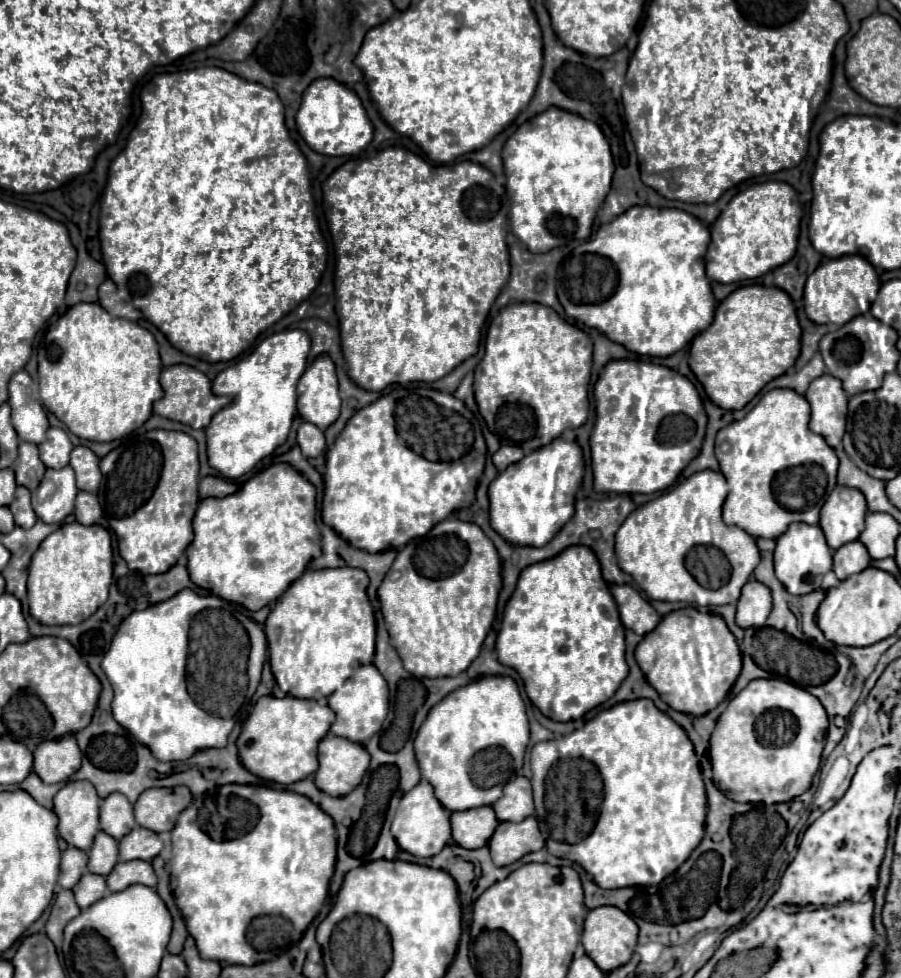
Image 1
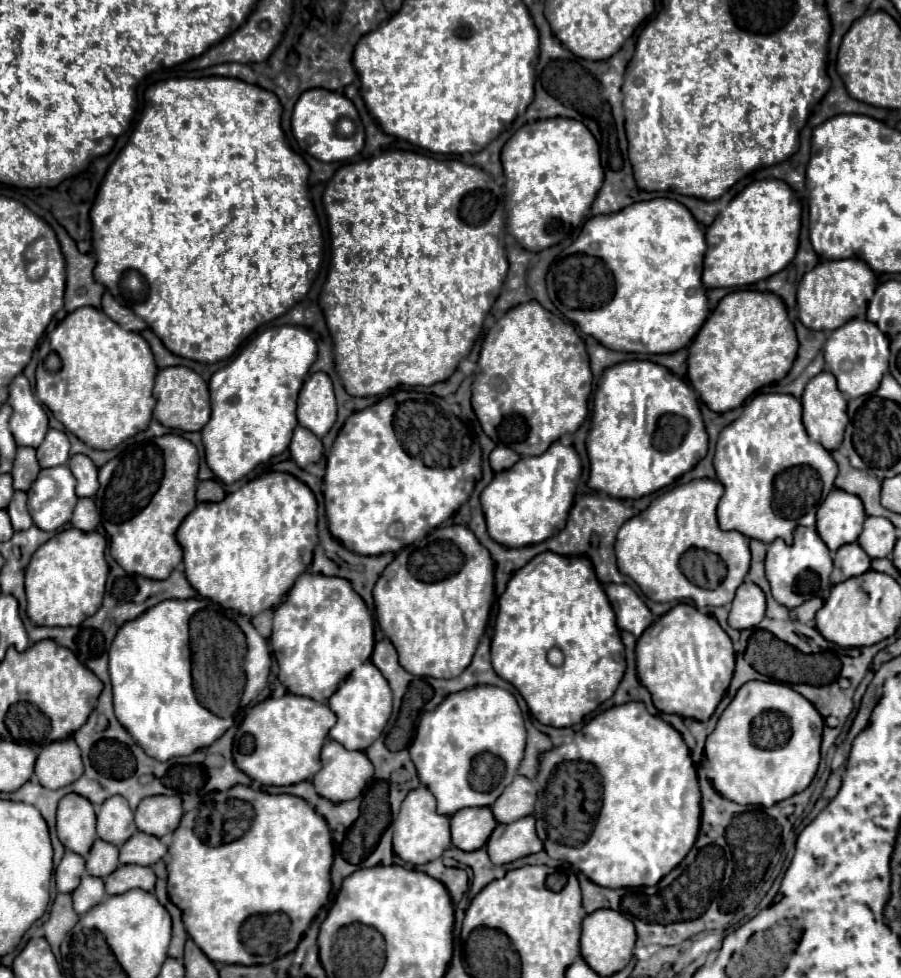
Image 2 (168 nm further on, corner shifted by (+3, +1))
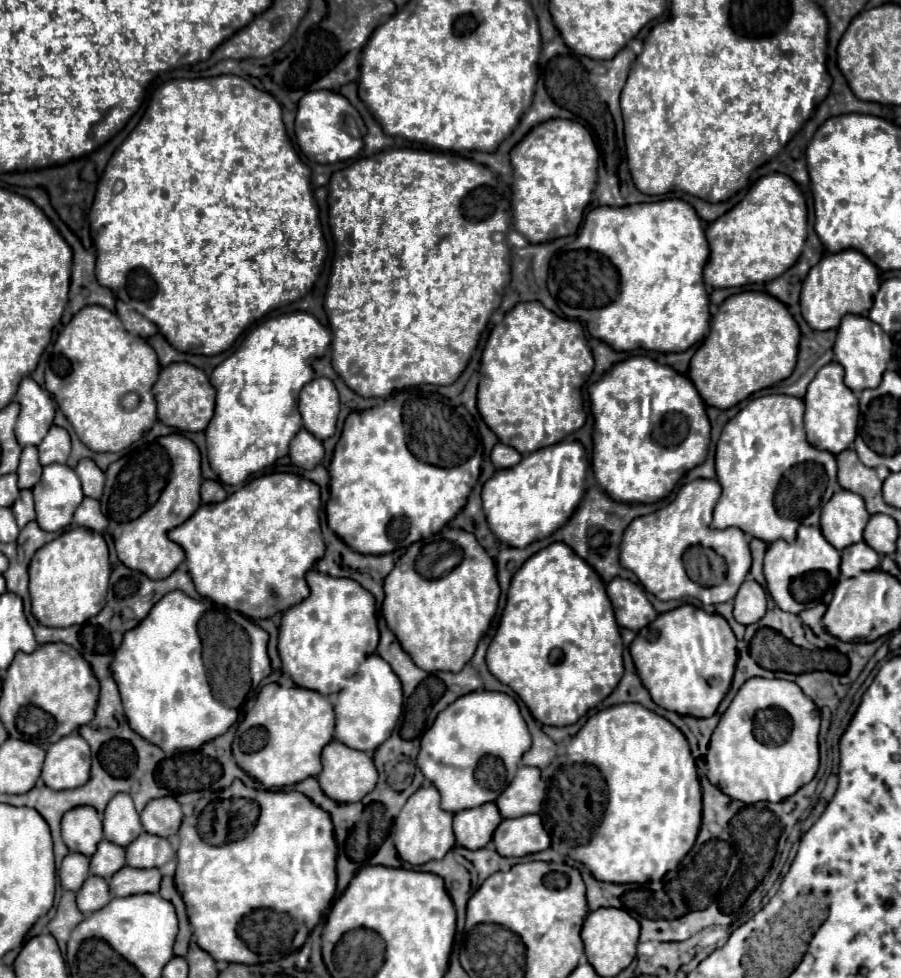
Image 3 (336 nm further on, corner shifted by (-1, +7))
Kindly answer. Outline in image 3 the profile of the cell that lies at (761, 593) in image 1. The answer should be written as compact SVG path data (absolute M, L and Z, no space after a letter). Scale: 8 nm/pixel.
M747 578L735 596L735 608L733 608L735 620L747 626L759 622L765 616L765 610L767 610L765 590L753 578Z

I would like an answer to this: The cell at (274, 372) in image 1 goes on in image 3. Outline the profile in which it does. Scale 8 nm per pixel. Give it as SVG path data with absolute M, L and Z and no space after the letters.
M309 312L283 314L279 318L269 318L257 324L241 342L241 346L223 360L211 374L211 384L217 390L215 416L211 418L207 436L207 456L213 472L223 484L241 484L251 474L273 464L277 458L289 452L289 442L303 426L301 414L297 410L299 390L313 378L313 360L327 352L331 334L325 326L317 322Z

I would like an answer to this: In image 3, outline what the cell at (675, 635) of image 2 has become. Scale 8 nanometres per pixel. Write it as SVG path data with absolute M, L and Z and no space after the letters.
M683 604L665 612L663 620L655 620L655 632L647 632L647 628L643 628L635 640L639 640L639 652L635 652L639 660L633 660L635 668L657 706L695 718L703 718L703 708L719 706L731 686L737 664L737 640L721 614L709 614L693 604Z

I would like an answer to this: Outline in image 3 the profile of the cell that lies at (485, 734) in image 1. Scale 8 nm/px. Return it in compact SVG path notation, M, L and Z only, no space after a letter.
M479 690L449 704L421 738L417 766L423 776L439 790L441 808L459 812L495 802L511 784L521 756L531 748L531 734L517 702L503 692Z

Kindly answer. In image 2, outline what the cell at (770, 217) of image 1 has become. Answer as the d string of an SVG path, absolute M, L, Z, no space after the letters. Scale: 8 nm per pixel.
M775 178L753 182L707 228L703 284L707 288L747 286L781 272L795 258L799 230L801 204L789 184Z

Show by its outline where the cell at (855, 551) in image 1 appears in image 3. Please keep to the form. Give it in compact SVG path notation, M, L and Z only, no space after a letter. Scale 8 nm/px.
M865 542L851 544L841 552L841 574L845 578L879 568L879 554Z

